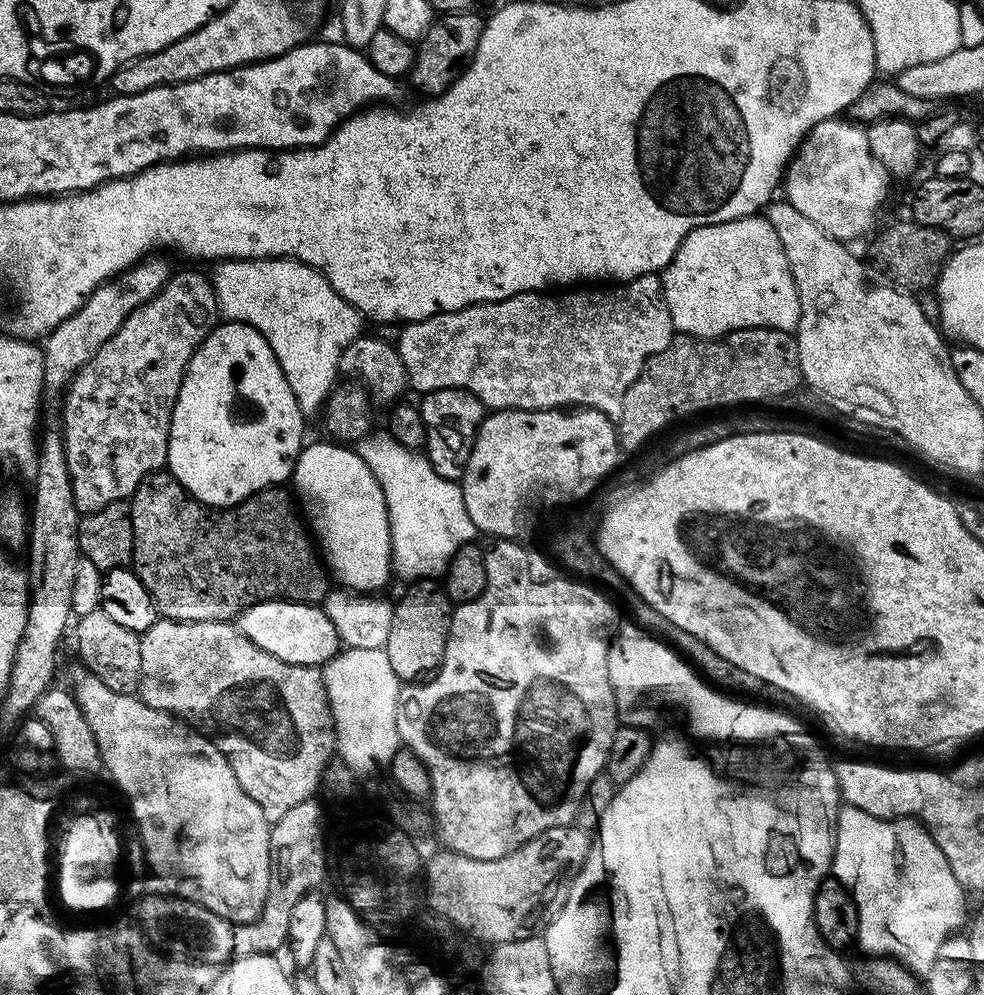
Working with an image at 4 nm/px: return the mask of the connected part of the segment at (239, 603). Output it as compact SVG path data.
M167 470L152 472L142 478L130 497L133 526L130 567L142 586L146 586L157 613L163 619L232 622L261 600L294 600L298 604L315 605L323 601L330 590L329 573L318 559L313 537L293 497L288 497L284 490L280 486L263 488L261 492L246 497L241 504L211 508L201 500L195 500Z

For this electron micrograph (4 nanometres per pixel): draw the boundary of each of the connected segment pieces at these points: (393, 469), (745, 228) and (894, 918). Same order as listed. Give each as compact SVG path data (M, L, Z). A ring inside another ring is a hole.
M376 435L359 441L358 451L366 466L370 466L388 507L395 575L401 576L404 582L439 577L452 555L463 544L473 543L478 536L474 522L470 522L470 514L466 514L459 483L437 474L427 455L403 448L390 435Z
M764 214L702 226L686 234L676 256L663 269L662 283L673 329L685 336L710 340L743 328L773 328L795 333L800 321L800 299L790 274L790 262L786 262L782 242L778 242L778 234L774 234L774 226L770 226Z
M844 804L836 816L831 875L843 882L856 903L858 948L876 958L897 960L913 974L927 974L942 942L965 927L966 890L954 878L938 842L911 818L883 820Z

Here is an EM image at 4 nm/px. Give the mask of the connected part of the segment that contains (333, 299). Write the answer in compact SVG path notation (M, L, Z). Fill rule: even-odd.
M269 258L266 260L221 260L210 272L212 289L216 291L216 307L225 321L237 320L243 324L254 326L270 342L270 350L274 350L274 358L282 366L282 374L286 374L286 382L290 382L290 390L294 390L294 398L298 402L300 412L305 418L319 413L328 401L328 396L338 383L341 375L340 355L361 335L362 317L360 311L346 298L342 298L326 282L321 272L315 272L308 264L291 258Z

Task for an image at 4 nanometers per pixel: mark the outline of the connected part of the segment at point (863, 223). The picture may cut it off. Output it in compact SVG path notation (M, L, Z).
M833 118L818 122L808 131L788 161L782 192L798 214L806 214L828 236L853 242L877 227L876 215L888 196L888 183L888 171L870 150L867 131L851 119Z

